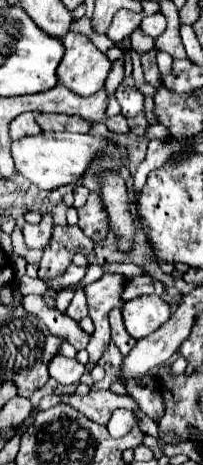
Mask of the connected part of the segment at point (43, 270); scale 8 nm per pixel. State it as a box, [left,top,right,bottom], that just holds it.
[39,225,93,277]

